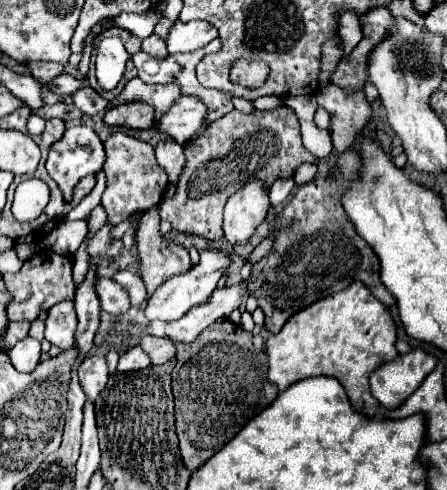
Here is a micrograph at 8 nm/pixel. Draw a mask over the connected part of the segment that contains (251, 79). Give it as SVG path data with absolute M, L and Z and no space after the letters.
M238 59L232 65L232 73L230 73L230 81L242 87L260 87L264 85L264 81L268 79L270 67L266 61L250 61L250 59Z

